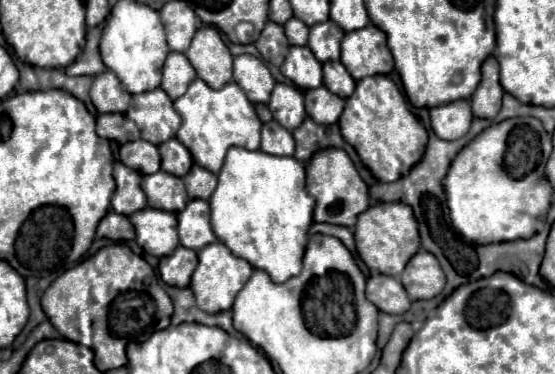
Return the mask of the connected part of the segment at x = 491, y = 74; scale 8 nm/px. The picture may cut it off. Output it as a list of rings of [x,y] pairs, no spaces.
[[[493,56],[487,58],[481,72],[483,72],[483,78],[479,82],[479,88],[471,96],[471,108],[477,118],[493,120],[501,108],[501,98],[503,98],[503,88],[499,84],[497,60]]]

